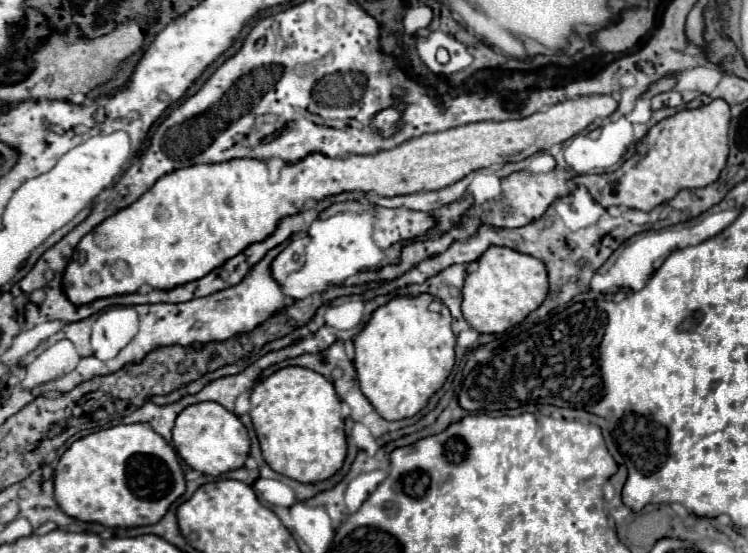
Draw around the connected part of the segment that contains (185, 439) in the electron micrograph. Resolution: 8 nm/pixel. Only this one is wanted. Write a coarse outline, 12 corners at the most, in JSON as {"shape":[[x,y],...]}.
{"shape":[[219,402],[187,406],[177,454],[203,474],[241,468],[249,434]]}

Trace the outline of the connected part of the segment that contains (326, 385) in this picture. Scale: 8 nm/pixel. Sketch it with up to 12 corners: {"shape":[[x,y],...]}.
{"shape":[[287,366],[251,390],[265,462],[321,482],[345,460],[341,400]]}

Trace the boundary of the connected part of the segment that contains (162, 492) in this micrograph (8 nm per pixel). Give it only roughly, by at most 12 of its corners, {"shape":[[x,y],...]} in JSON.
{"shape":[[145,422],[75,440],[53,496],[109,528],[155,524],[183,492]]}

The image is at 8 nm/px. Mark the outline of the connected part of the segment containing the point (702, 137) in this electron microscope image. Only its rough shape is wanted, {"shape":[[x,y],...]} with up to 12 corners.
{"shape":[[725,100],[657,122],[615,172],[581,174],[603,208],[653,210],[719,178]]}

